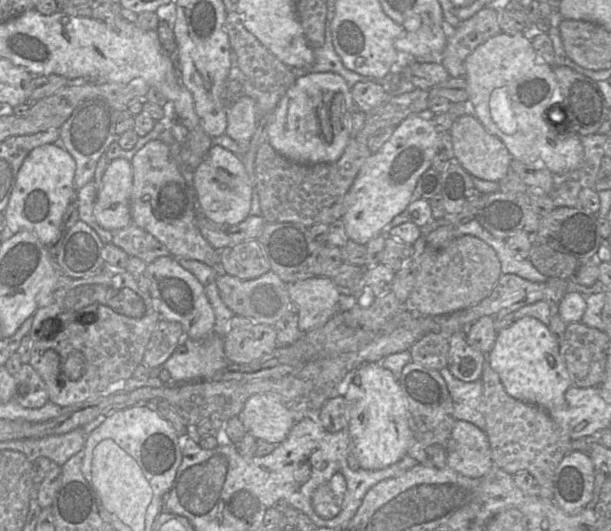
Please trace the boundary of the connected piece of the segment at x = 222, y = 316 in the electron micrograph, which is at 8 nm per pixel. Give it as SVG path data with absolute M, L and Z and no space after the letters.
M172 256L184 269L191 272L202 284L207 298L212 306L215 315L214 332L211 335L199 340L192 340L183 334L183 339L165 361L162 368L168 370L173 383L196 382L209 380L219 370L228 366L229 362L224 352L223 337L229 332L231 319L235 315L223 302L216 284L219 275L217 270L201 261L185 259L180 256Z

